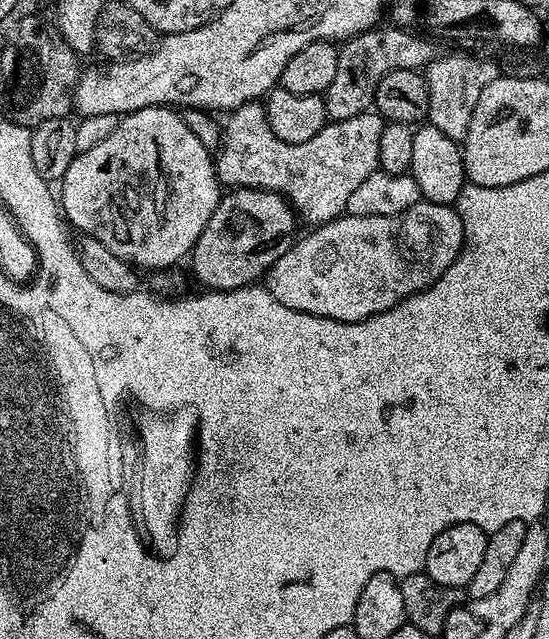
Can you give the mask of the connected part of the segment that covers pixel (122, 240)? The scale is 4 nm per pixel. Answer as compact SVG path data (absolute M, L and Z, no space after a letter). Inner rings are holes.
M149 106L148 108L134 110L133 113L121 117L116 128L105 140L96 144L96 148L88 148L79 152L72 160L72 164L68 164L68 172L64 172L64 176L60 179L60 187L62 186L62 194L60 190L61 213L71 227L74 225L78 232L90 234L96 240L100 240L100 244L104 244L104 248L116 252L116 256L120 256L135 268L147 266L148 269L154 270L153 272L158 272L163 268L173 267L181 259L183 261L194 249L194 244L199 239L200 232L204 230L204 225L208 224L208 219L212 216L212 212L215 211L216 204L219 203L221 198L222 185L218 181L213 159L211 151L204 148L203 142L189 131L188 126L184 124L181 115L175 109Z

